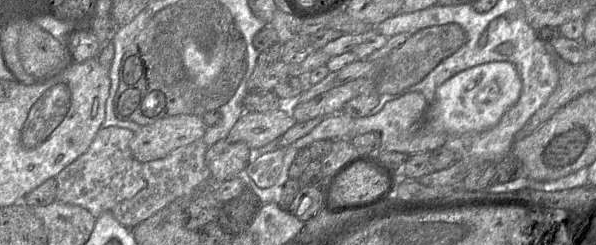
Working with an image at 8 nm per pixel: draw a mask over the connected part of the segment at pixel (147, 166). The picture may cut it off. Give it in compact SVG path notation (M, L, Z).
M196 140L187 146L179 147L166 157L142 164L145 186L132 198L118 203L110 211L123 226L133 229L178 199L190 199L198 188L211 180L211 172L206 163L209 146Z

